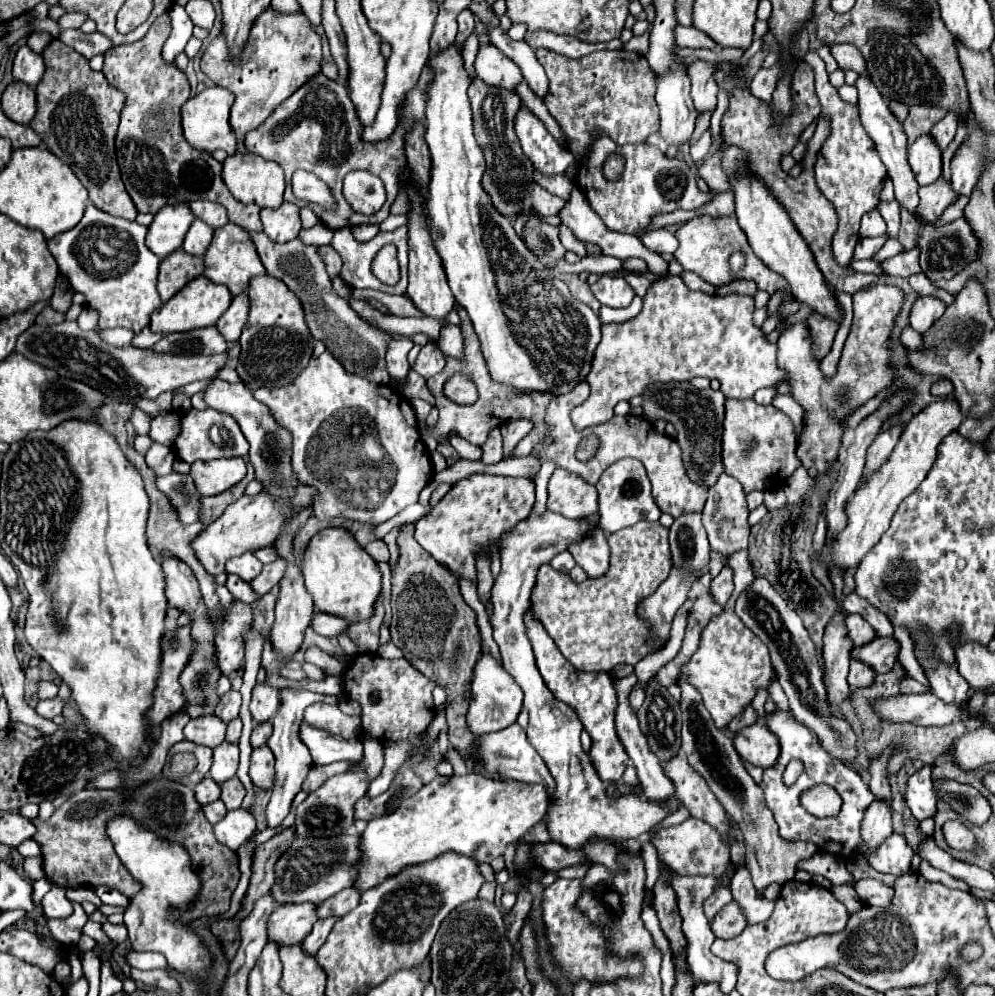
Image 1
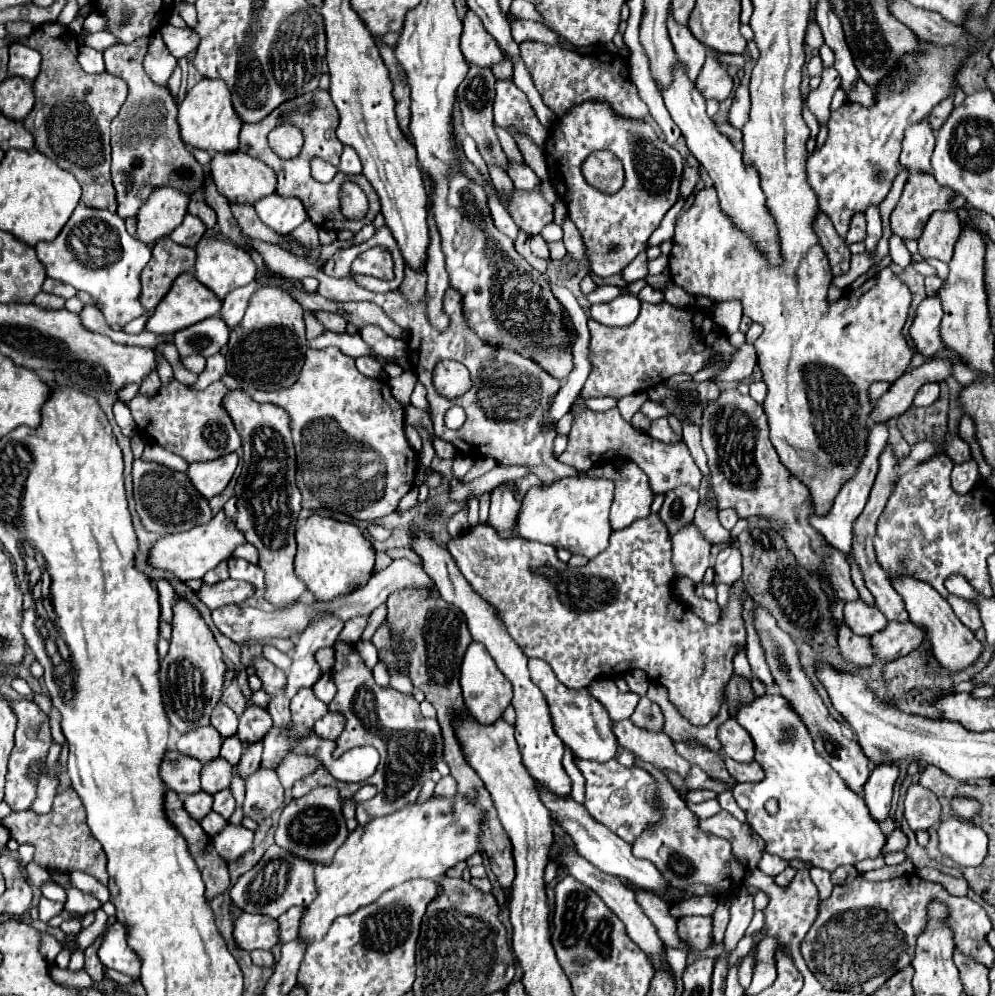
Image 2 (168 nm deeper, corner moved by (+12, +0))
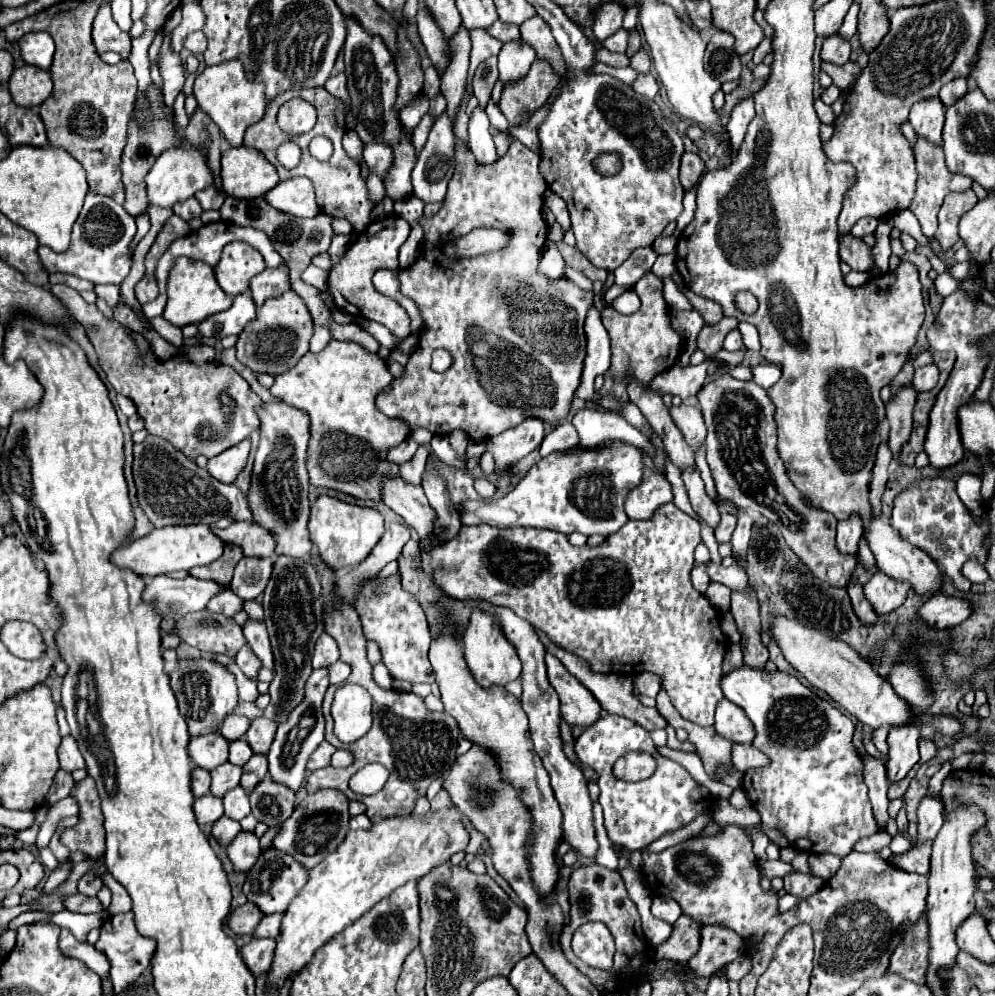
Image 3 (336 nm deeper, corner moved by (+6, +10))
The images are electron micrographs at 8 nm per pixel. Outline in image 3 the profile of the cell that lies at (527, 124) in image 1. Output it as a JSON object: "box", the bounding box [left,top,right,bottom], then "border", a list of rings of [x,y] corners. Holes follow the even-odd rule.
{"box":[498,40,536,82],"border":[[[516,40],[516,42],[504,42],[502,50],[498,54],[498,70],[500,70],[500,78],[502,82],[510,82],[510,80],[518,80],[524,78],[526,72],[530,70],[530,64],[536,58],[536,50],[532,50],[532,46],[528,46],[528,42],[524,40]]]}

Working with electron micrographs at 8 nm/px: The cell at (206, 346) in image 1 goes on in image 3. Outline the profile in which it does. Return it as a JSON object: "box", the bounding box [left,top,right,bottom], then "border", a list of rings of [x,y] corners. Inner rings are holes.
{"box":[200,292,256,338],"border":[[[244,292],[234,298],[230,310],[210,316],[208,320],[200,322],[200,334],[204,338],[224,338],[230,334],[240,334],[252,320],[256,320],[256,304],[252,302],[250,292]]]}

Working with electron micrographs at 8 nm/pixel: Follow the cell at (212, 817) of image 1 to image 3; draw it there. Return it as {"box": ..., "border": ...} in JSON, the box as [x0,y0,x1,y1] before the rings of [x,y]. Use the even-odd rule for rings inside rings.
{"box":[212,816,240,848],"border":[[[222,816],[220,822],[214,822],[212,826],[212,836],[218,840],[218,844],[222,848],[228,846],[228,842],[232,842],[232,838],[240,832],[240,824],[234,822],[234,820],[228,820],[228,816]]]}

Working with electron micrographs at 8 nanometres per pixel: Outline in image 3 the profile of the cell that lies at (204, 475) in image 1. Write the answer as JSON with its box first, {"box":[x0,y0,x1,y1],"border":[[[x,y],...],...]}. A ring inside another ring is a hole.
{"box":[208,438,250,484],"border":[[[246,438],[244,442],[224,450],[216,458],[210,458],[208,460],[208,472],[214,478],[218,478],[220,482],[232,484],[238,478],[238,474],[244,470],[248,454],[250,454],[250,438]]]}

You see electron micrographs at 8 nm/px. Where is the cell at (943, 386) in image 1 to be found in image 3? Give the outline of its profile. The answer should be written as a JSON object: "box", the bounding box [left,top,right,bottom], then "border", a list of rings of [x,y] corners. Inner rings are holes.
{"box":[912,364,938,392],"border":[[[926,364],[926,366],[918,368],[914,374],[914,380],[912,380],[916,390],[920,390],[920,392],[932,390],[936,386],[936,382],[938,382],[938,366],[936,364]]]}

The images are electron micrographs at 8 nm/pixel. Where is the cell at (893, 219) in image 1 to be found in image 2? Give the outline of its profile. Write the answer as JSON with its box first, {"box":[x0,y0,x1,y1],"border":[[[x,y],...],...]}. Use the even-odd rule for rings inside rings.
{"box":[890,236,912,268],"border":[[[898,236],[890,238],[890,258],[892,258],[892,262],[896,262],[902,268],[906,268],[910,264],[910,260],[912,260],[908,248],[904,246],[902,238],[898,238]]]}

